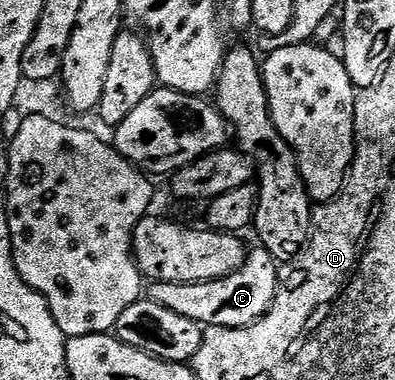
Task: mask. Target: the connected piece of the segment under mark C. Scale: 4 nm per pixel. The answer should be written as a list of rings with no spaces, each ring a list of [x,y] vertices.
[[[255,246],[248,251],[245,266],[233,274],[229,274],[220,280],[205,282],[204,284],[156,284],[152,283],[149,288],[150,299],[175,314],[184,315],[185,318],[193,319],[202,326],[213,328],[244,328],[255,324],[271,309],[275,302],[275,292],[279,289],[279,268],[274,257],[262,246]]]

